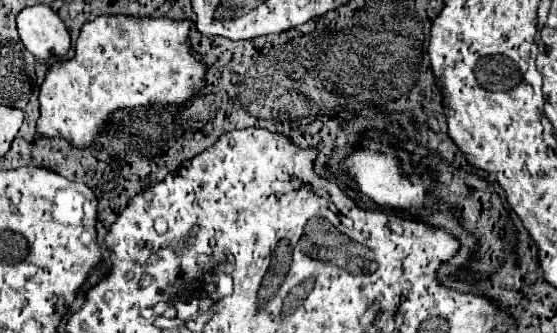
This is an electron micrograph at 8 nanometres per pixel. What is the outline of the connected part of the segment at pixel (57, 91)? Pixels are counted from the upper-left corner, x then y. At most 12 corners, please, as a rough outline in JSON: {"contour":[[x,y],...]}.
{"contour":[[102,16],[40,86],[38,132],[84,148],[118,108],[188,102],[192,22]]}

